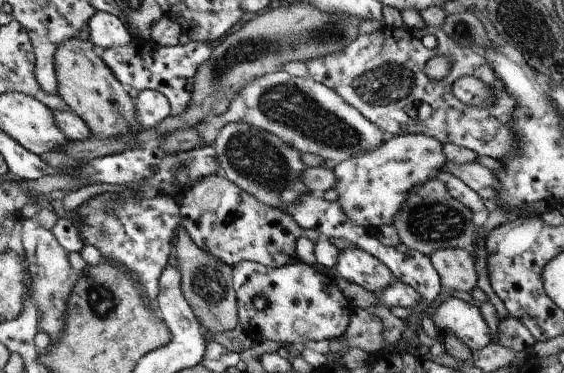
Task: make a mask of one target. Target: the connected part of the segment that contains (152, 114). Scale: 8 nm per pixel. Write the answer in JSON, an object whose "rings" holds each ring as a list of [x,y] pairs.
{"rings":[[[139,90],[134,100],[134,109],[138,112],[140,125],[145,129],[155,127],[165,117],[170,115],[170,106],[167,99],[153,90]]]}

